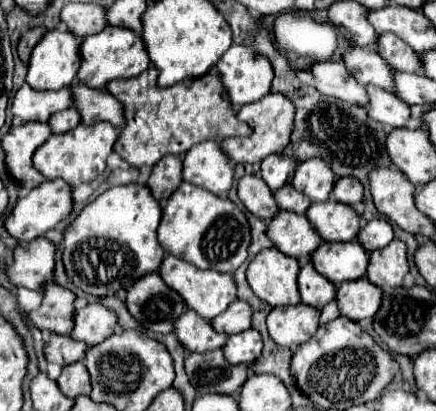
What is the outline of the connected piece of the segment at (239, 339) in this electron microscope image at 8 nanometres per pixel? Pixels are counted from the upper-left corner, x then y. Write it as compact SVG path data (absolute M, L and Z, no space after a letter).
M247 329L245 333L229 337L223 347L223 353L231 365L241 365L241 363L251 365L261 355L261 347L263 347L261 335L255 329Z

